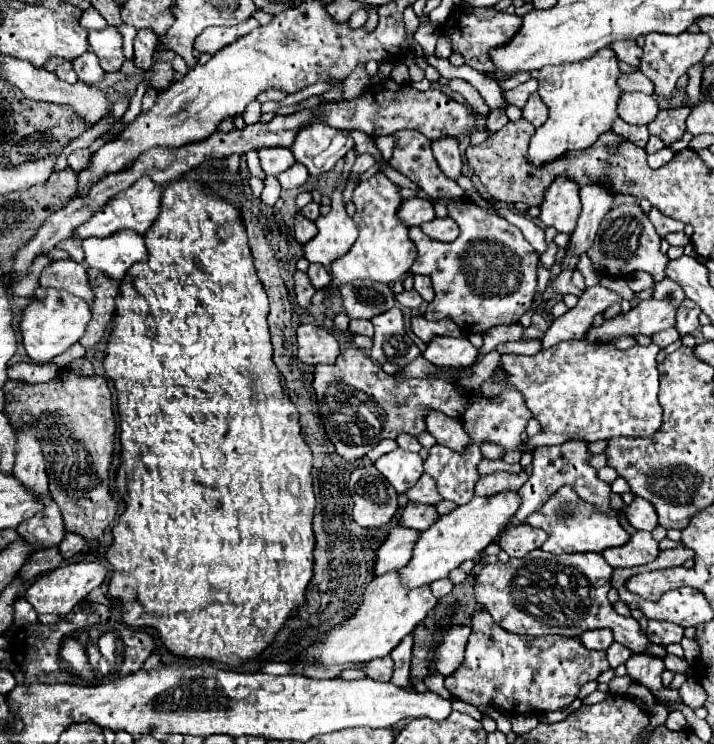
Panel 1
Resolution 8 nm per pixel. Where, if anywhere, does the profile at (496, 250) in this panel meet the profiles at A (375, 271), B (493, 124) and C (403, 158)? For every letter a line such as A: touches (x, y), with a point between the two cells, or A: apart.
A: touches (414, 245)
B: apart
C: touches (454, 200)

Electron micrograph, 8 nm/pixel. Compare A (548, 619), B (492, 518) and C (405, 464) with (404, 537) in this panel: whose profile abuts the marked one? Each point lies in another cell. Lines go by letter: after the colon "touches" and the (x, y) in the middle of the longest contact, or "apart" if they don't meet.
A: apart
B: touches (411, 553)
C: apart

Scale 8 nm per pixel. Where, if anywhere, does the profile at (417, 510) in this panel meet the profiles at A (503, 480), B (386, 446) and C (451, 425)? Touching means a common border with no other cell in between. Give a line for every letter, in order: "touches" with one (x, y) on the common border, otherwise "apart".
A: apart
B: apart
C: apart

